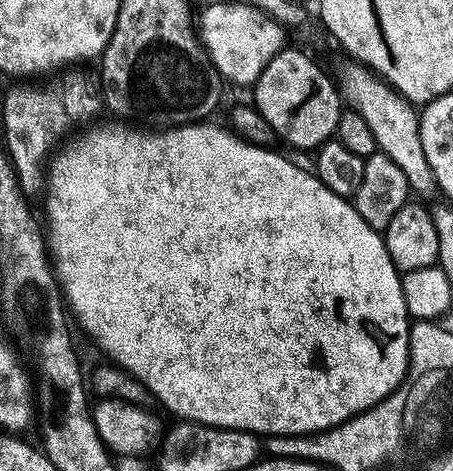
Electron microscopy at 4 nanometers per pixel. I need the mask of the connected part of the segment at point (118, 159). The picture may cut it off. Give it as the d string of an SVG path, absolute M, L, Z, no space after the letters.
M113 122L113 123L117 123L117 124L97 124L97 125L95 125L95 126L94 126L94 128L89 128L89 129L87 129L87 130L86 130L86 132L81 132L81 133L79 133L79 134L78 134L78 136L77 136L77 137L75 137L75 138L74 138L74 140L69 140L69 141L67 141L67 142L66 142L66 144L65 144L65 145L63 145L63 146L62 146L62 148L61 148L61 145L60 145L60 147L58 147L58 148L57 148L57 149L56 149L56 151L54 151L54 152L53 152L53 153L52 153L52 156L51 156L51 159L50 159L50 160L49 160L49 161L48 161L48 164L47 164L47 187L46 187L46 188L45 188L45 189L44 189L44 192L45 192L45 191L46 191L46 192L45 192L45 216L44 216L44 212L43 212L43 220L44 220L44 223L45 223L45 224L46 224L46 225L47 225L47 251L48 251L48 253L49 253L49 259L50 259L50 261L51 261L51 267L52 267L52 269L53 269L53 274L54 274L54 276L56 276L56 277L57 277L57 283L58 283L58 285L59 285L59 287L60 287L60 290L61 290L61 295L62 295L62 297L63 297L63 300L64 300L64 303L65 303L65 304L66 304L66 305L67 305L67 308L68 308L68 311L69 311L69 312L70 312L70 313L71 313L71 316L72 316L72 319L73 319L73 320L74 320L74 321L75 321L75 324L76 324L76 320L75 320L75 319L77 319L77 324L78 324L78 326L79 326L79 327L81 327L81 328L82 328L82 330L83 330L83 331L85 331L85 332L86 332L86 334L87 334L87 335L89 335L89 336L90 336L90 338L91 338L91 339L93 339L93 340L94 340L94 342L95 342L95 343L97 343L97 348L98 348L98 350L99 350L99 351L101 351L101 352L106 352L106 354L107 354L107 355L109 355L109 356L106 356L106 357L108 357L108 359L109 359L109 360L110 360L110 361L112 361L112 363L114 363L114 364L116 364L116 365L117 365L117 367L119 367L119 368L121 368L121 369L123 369L123 371L125 371L125 372L130 372L130 373L131 373L131 374L132 374L132 375L133 375L133 376L134 376L134 377L135 377L135 378L136 378L136 380L137 380L137 381L138 381L138 382L139 382L139 383L141 383L141 384L142 384L142 386L143 386L143 387L145 387L145 390L146 390L146 393L148 393L148 395L149 395L149 396L150 396L150 397L152 397L152 399L153 399L153 396L154 396L154 398L155 398L155 399L157 399L157 400L158 400L158 402L159 402L159 403L161 403L161 404L162 404L162 406L163 406L163 407L165 407L165 408L166 408L166 410L167 410L167 411L169 411L169 412L174 412L174 414L175 414L175 415L177 415L177 418L180 418L180 419L181 419L181 420L182 420L182 421L185 421L185 422L192 422L192 423L195 423L195 424L206 424L206 425L207 425L207 426L215 426L215 427L216 427L216 428L234 428L234 429L235 429L235 430L243 430L243 431L244 431L244 432L256 432L256 433L257 433L257 435L258 435L258 436L260 436L260 437L262 437L262 438L268 438L268 437L270 437L270 436L308 436L308 435L309 435L309 433L310 433L310 432L325 432L325 431L327 431L327 429L329 429L329 428L336 428L336 427L337 427L337 425L338 425L338 424L341 424L341 423L343 423L343 422L344 422L344 421L345 421L345 420L350 420L350 419L351 419L351 418L352 418L352 416L358 416L358 415L359 415L359 414L360 414L360 413L361 413L361 412L365 412L365 411L367 411L367 409L368 409L368 408L373 408L373 407L375 407L375 405L376 405L376 404L377 404L377 403L379 403L379 401L381 401L381 400L382 400L382 399L383 399L383 398L387 398L387 397L388 397L388 396L390 396L390 394L392 394L392 392L394 392L394 390L395 390L395 389L397 389L397 388L398 388L398 386L400 386L400 384L401 384L401 383L403 383L403 382L404 382L404 381L405 381L405 371L406 371L406 370L408 370L408 369L409 369L409 329L410 329L410 327L411 327L411 317L410 317L410 315L409 315L409 311L408 311L408 310L407 310L407 306L406 306L406 305L405 305L405 303L404 303L404 302L403 302L403 292L402 292L402 286L401 286L401 278L402 278L402 273L400 273L400 272L398 272L398 270L397 270L397 267L395 267L395 266L394 266L394 264L393 264L393 263L392 263L392 262L391 262L391 254L387 254L387 246L386 246L386 245L385 245L385 238L384 238L384 235L382 235L382 233L380 233L380 232L377 232L377 231L375 231L375 229L374 229L374 228L372 228L372 227L371 227L371 226L367 226L367 222L363 222L363 218L359 218L359 214L358 214L358 213L357 213L357 209L356 209L356 208L354 208L354 207L353 207L353 205L352 205L352 203L350 203L350 201L349 201L349 200L348 200L348 199L346 199L346 197L344 197L344 196L340 196L340 195L339 195L339 194L335 194L335 193L334 193L334 192L332 192L332 191L331 191L331 190L327 190L327 186L323 186L323 182L322 182L322 181L321 181L321 180L320 180L320 178L319 178L319 177L318 177L318 176L316 176L316 175L315 175L315 174L314 174L314 173L313 173L313 172L312 172L312 171L310 171L310 169L309 169L309 172L308 172L308 170L307 170L307 169L305 169L305 168L300 168L300 166L299 166L299 165L297 165L297 164L292 164L292 162L291 162L291 161L289 161L289 160L288 160L288 158L287 158L287 157L285 157L285 156L280 156L280 154L279 154L279 153L277 153L277 150L274 150L274 149L273 149L273 148L260 148L260 147L259 147L259 146L255 146L255 145L254 145L254 144L250 144L250 143L249 143L249 141L247 141L247 140L242 140L242 139L241 139L241 137L240 137L240 136L238 136L238 135L237 135L237 133L236 133L236 132L234 132L234 131L232 131L232 130L230 130L230 129L229 129L229 128L228 128L228 127L225 127L225 128L226 128L226 129L225 129L225 128L220 128L220 126L219 126L219 125L217 125L217 124L209 124L209 123L213 123L213 122L190 122L190 123L187 123L187 124L179 124L179 125L176 125L176 126L169 126L169 127L166 127L166 128L165 128L165 129L164 129L164 130L150 130L150 129L149 129L149 128L148 128L148 127L145 127L145 128L146 128L146 129L145 129L145 128L132 128L132 126L131 126L131 125L129 125L129 122Z

